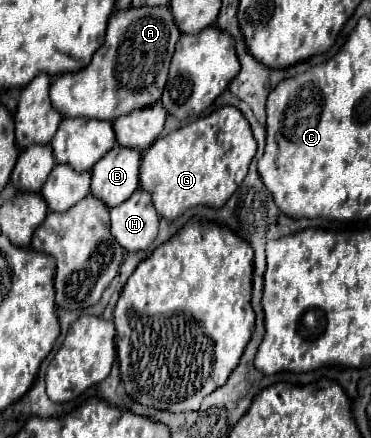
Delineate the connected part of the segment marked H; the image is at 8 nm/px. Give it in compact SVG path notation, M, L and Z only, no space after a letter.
M137 189L125 203L111 209L111 233L117 239L117 243L121 243L123 249L127 251L147 249L155 241L157 225L159 225L159 215L153 207L153 195L143 189Z

